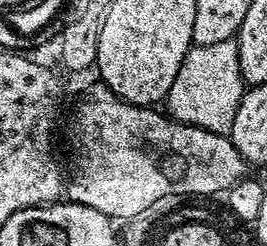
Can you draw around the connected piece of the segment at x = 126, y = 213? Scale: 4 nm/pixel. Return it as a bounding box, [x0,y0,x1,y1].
[64,82,248,222]

